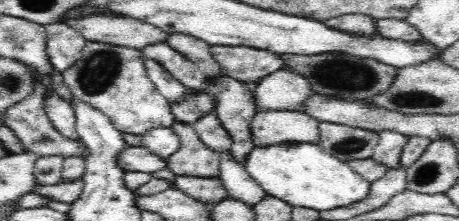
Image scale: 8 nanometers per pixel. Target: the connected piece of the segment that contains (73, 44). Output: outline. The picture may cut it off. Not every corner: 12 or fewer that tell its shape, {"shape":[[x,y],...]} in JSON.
{"shape":[[64,22],[44,27],[49,61],[62,73],[88,40]]}

